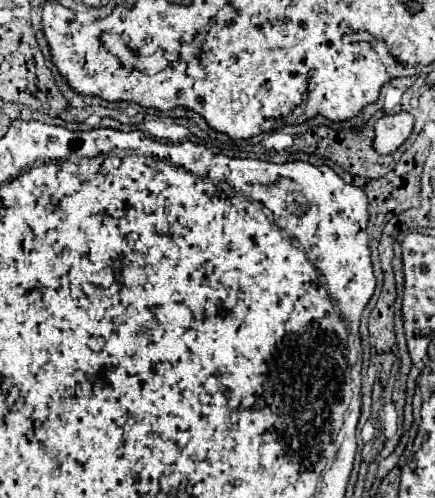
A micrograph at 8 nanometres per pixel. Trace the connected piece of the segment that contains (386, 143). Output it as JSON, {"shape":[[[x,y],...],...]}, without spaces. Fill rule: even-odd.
{"shape":[[[408,112],[386,114],[374,124],[374,150],[378,154],[392,154],[396,152],[410,136],[414,126],[414,118]]]}

